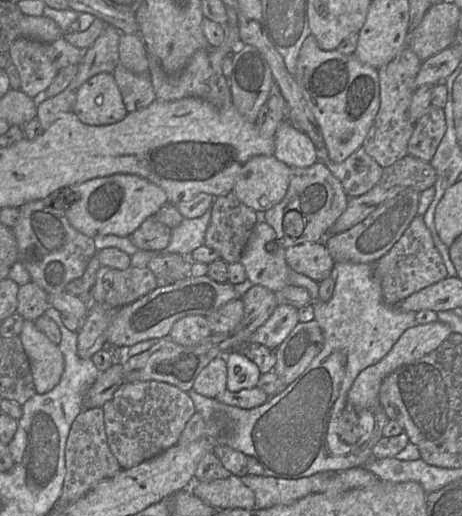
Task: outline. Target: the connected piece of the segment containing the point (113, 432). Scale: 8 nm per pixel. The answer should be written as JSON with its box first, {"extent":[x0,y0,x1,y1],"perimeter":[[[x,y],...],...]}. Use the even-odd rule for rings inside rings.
{"extent":[102,380,195,469],"perimeter":[[[155,380],[125,382],[103,404],[102,409],[108,445],[122,469],[135,467],[176,445],[185,425],[195,413],[194,403],[187,392]]]}

